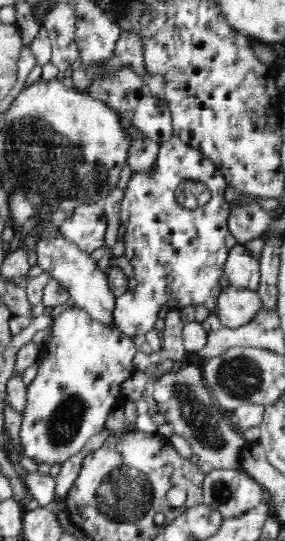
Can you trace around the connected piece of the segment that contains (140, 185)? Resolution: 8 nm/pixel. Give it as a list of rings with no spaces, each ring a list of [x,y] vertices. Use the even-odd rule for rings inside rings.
[[[174,134],[170,140],[160,143],[156,163],[150,170],[152,170],[150,174],[132,176],[120,204],[120,220],[126,228],[123,235],[124,256],[133,266],[133,277],[138,282],[138,286],[132,290],[134,294],[121,294],[115,300],[114,321],[118,325],[118,330],[127,337],[146,334],[152,329],[162,306],[184,308],[194,304],[204,304],[206,308],[214,310],[222,292],[218,280],[224,274],[224,265],[230,248],[238,243],[227,223],[231,209],[224,199],[227,187],[225,177],[217,172],[216,166],[203,156],[200,149],[187,145]],[[184,180],[203,182],[211,192],[210,200],[193,209],[178,204],[176,189]]]

